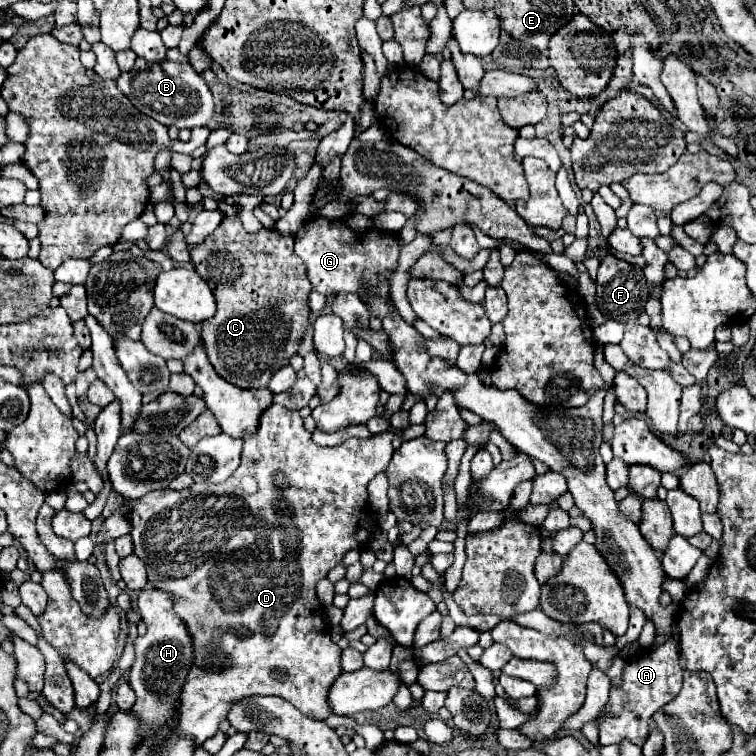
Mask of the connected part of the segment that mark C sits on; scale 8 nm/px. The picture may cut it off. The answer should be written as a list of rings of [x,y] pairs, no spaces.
[[[226,215],[212,235],[208,235],[202,243],[190,247],[190,257],[198,275],[210,285],[218,305],[214,317],[202,323],[202,341],[210,363],[222,379],[236,387],[268,387],[270,377],[280,367],[288,365],[290,357],[300,349],[304,331],[310,325],[308,295],[312,287],[308,283],[302,259],[294,253],[294,237],[280,235],[276,229],[260,229],[258,233],[248,233],[240,223],[240,215]]]

